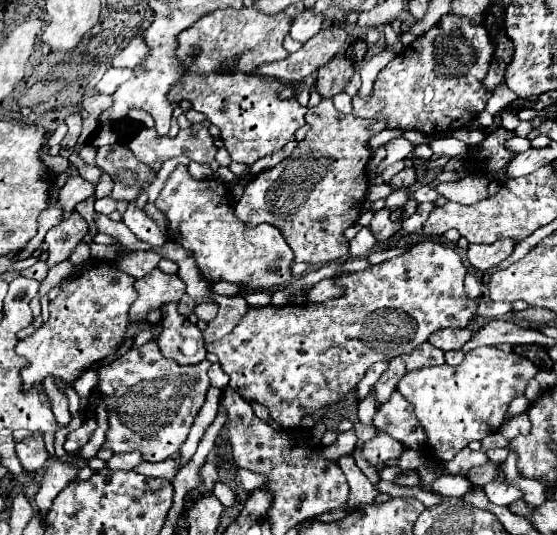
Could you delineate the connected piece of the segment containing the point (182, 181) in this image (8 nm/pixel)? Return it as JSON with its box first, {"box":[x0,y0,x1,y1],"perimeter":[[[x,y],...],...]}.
{"box":[155,166,295,292],"perimeter":[[[177,166],[165,180],[159,198],[155,200],[155,206],[169,220],[167,238],[193,252],[199,272],[209,282],[225,280],[231,284],[241,284],[243,292],[269,290],[291,282],[295,254],[281,230],[267,222],[255,228],[239,222],[239,218],[235,218],[233,204],[227,202],[227,196],[227,184],[221,180],[193,180],[187,166]]]}

